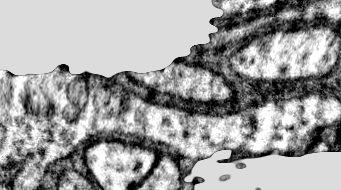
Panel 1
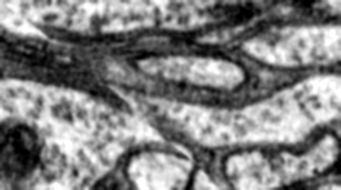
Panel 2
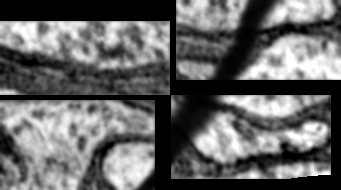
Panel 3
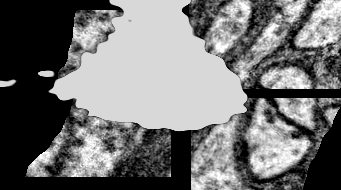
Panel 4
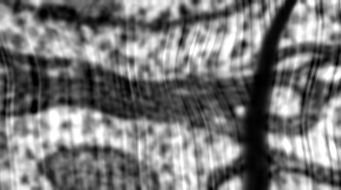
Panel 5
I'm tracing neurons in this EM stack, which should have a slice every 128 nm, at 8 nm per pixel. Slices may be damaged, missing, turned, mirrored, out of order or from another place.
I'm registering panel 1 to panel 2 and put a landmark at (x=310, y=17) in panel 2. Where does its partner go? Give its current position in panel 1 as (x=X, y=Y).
(x=313, y=29)

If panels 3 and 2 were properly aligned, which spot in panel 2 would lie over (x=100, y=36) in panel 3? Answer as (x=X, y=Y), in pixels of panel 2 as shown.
(x=88, y=15)

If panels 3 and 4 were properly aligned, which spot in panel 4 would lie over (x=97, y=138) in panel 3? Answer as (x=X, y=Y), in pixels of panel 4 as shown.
(x=225, y=183)

